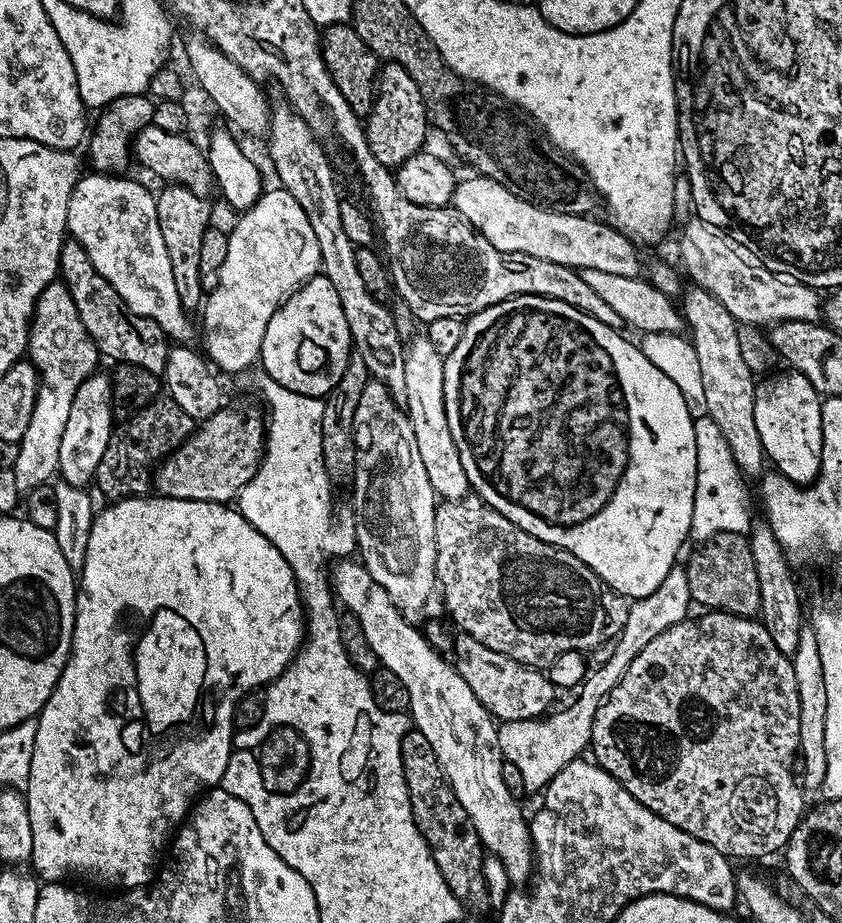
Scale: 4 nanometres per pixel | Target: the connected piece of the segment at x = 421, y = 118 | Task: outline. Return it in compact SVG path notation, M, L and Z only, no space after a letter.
M385 63L379 69L376 81L376 100L368 111L364 124L364 137L368 140L370 154L390 170L400 167L406 158L425 147L424 139L430 133L426 106L418 90L418 82L402 70L402 66Z

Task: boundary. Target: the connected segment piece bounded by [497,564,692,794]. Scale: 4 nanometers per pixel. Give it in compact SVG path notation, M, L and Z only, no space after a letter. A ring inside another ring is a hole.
M677 564L671 568L654 594L629 603L627 620L617 636L616 650L602 669L593 669L585 677L578 690L578 698L570 706L562 710L555 709L540 718L503 722L497 727L500 753L505 760L518 766L527 793L543 791L565 765L577 759L583 753L581 751L591 745L593 720L598 706L612 692L614 684L623 676L630 662L650 641L664 633L669 626L687 619L689 606L692 606L689 579L683 565Z

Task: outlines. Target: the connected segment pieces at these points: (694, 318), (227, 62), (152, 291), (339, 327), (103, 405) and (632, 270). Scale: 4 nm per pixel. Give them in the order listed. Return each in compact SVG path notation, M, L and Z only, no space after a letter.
M689 287L683 293L682 311L684 323L690 333L690 341L698 354L699 369L702 374L702 387L706 394L708 416L722 430L730 454L745 477L759 477L765 471L766 455L762 439L754 422L754 402L757 377L746 366L742 349L738 347L738 321L704 288Z
M207 38L195 39L187 41L187 56L190 57L194 75L198 78L203 90L206 90L206 93L214 98L217 113L221 117L224 115L229 120L227 123L237 133L245 132L248 136L267 137L270 123L270 100L264 97L264 92L260 89L263 87L249 72L243 72L229 56L222 54L220 48L215 48L211 40Z
M84 174L76 182L76 188L72 191L70 198L70 206L68 207L68 232L71 239L77 240L86 250L86 254L90 258L90 262L94 262L94 270L98 270L98 274L102 274L102 278L106 278L106 282L110 282L110 286L114 286L114 290L118 290L118 294L126 302L126 306L130 310L134 310L134 314L142 314L146 318L150 318L154 322L158 322L158 326L162 326L162 330L168 335L169 341L172 342L188 342L192 336L192 320L189 309L182 306L182 298L178 294L178 290L174 286L174 270L170 270L170 254L166 254L166 242L162 242L162 230L158 226L158 210L156 209L156 196L149 192L143 183L136 180L120 180L116 174Z
M317 274L308 280L300 289L285 299L274 318L266 326L266 334L262 338L262 350L259 363L264 364L263 375L274 378L286 390L294 390L307 396L327 396L334 386L338 386L338 378L346 374L348 360L354 354L350 326L346 326L346 314L342 314L342 302L338 302L338 293L334 286L322 274Z
M102 370L89 375L70 404L69 417L62 432L61 445L58 446L59 477L63 483L76 487L89 485L95 477L98 464L106 452L106 446L112 437L116 418L112 415L112 382L111 377Z
M472 174L469 180L461 179L455 190L452 191L451 207L456 208L458 214L462 214L466 222L470 222L470 226L478 229L486 238L486 242L490 242L490 246L503 252L530 254L534 258L546 258L546 262L558 262L562 266L577 270L589 268L590 270L603 270L605 274L622 274L622 278L634 278L641 275L640 256L636 253L637 245L627 236L623 236L617 228L612 227L611 223L604 221L603 224L600 220L592 220L596 218L591 215L558 214L545 208L539 208L510 194L506 186L485 176Z

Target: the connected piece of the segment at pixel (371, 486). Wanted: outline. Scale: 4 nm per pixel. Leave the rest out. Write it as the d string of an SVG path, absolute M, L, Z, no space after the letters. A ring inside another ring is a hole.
M369 379L366 390L362 390L362 398L358 402L358 410L354 414L354 430L356 431L356 470L351 477L352 484L352 512L356 515L354 527L356 529L356 546L359 559L364 569L390 594L394 606L403 614L405 620L417 626L424 626L428 621L439 621L445 615L444 593L440 591L440 585L436 583L436 505L438 497L430 486L430 478L426 478L426 466L422 466L422 454L418 454L418 442L414 438L412 424L408 420L407 411L392 399L390 390L382 382Z

